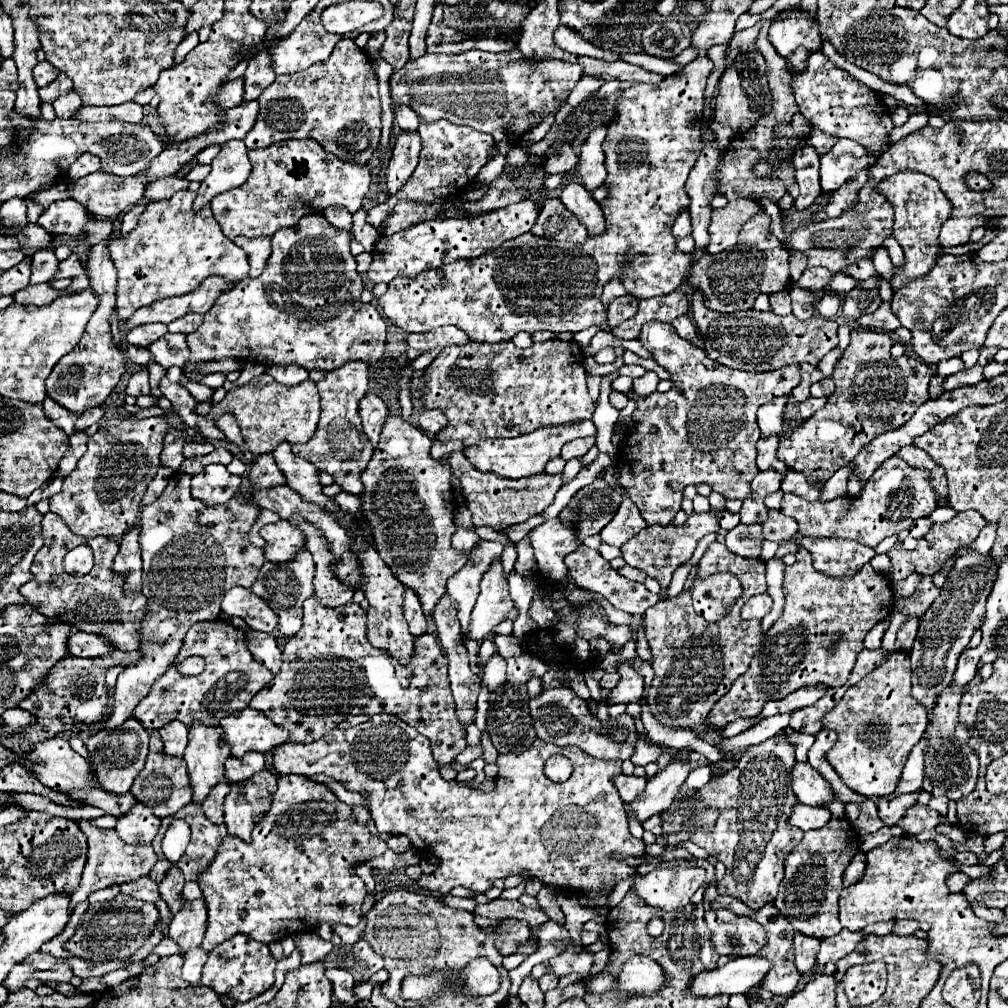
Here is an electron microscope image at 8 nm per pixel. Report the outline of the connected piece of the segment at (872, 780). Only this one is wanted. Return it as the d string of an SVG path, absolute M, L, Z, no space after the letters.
M893 652L887 656L885 662L875 666L863 680L849 686L841 702L823 718L823 728L837 732L835 746L827 752L827 762L835 768L839 778L857 794L863 796L887 796L895 790L901 770L907 762L911 748L923 738L929 720L925 718L927 712L917 700L911 696L911 666L909 656L905 652Z

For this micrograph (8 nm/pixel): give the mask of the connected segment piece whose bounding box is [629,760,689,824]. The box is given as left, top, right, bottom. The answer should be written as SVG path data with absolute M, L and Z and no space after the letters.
M671 760L671 764L665 770L659 770L653 778L647 782L647 792L639 796L639 800L633 800L631 804L631 818L635 818L639 824L649 820L653 814L669 810L679 786L689 776L687 762Z

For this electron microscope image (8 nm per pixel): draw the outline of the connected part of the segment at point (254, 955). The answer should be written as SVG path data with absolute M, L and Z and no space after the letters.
M235 934L231 940L225 940L225 944L219 944L209 952L209 958L203 966L201 984L215 990L219 996L229 996L237 1002L247 1002L273 986L275 966L277 960L271 956L265 944L251 940L251 936L247 934Z

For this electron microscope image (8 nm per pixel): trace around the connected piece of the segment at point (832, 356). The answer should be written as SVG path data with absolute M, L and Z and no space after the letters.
M839 347L829 352L818 364L817 369L825 376L830 376L834 370L838 357L841 356Z

